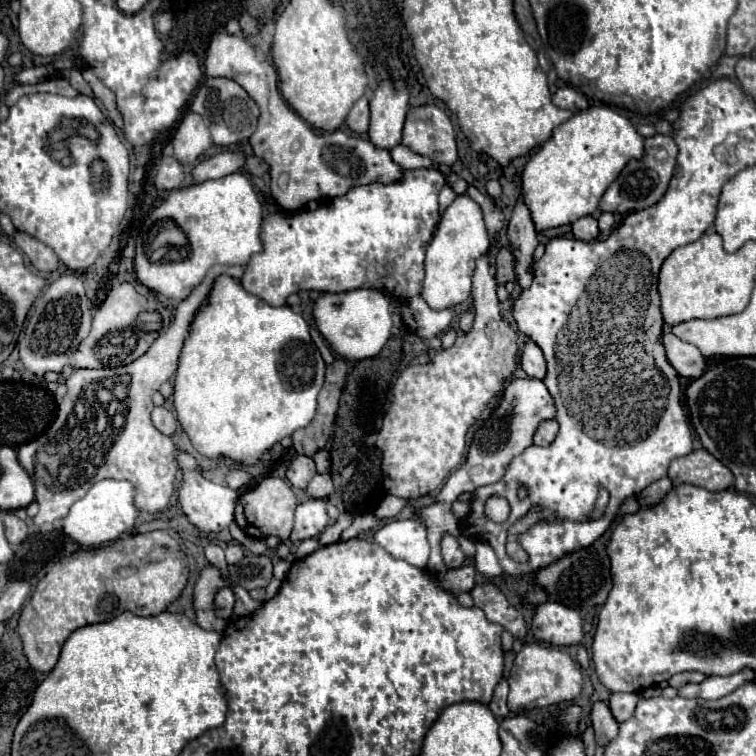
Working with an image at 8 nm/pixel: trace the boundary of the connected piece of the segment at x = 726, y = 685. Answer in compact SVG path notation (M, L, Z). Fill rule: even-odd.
M742 669L734 675L728 677L718 677L718 675L710 675L706 677L706 681L702 683L688 683L684 687L680 687L680 695L682 697L702 697L702 699L720 699L728 693L732 693L734 689L738 689L740 685L744 685L746 681L750 681L754 677L754 669Z

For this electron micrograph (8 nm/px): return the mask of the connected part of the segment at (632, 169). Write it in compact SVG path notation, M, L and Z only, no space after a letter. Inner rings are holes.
M654 135L654 137L646 139L642 159L628 161L626 169L622 169L622 173L616 177L616 181L604 193L604 197L600 201L600 211L630 213L630 211L638 211L638 209L646 209L650 205L656 205L664 197L664 193L668 189L668 183L670 183L674 167L676 167L676 155L678 155L678 147L672 141L672 137ZM658 149L666 149L668 151L668 161L664 161L664 163L656 161L656 151Z

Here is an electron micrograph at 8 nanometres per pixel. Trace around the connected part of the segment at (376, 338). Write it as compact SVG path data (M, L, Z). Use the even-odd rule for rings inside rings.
M350 289L342 293L322 293L312 307L318 331L332 349L350 361L376 357L392 335L390 299L378 289ZM350 331L354 331L350 335Z

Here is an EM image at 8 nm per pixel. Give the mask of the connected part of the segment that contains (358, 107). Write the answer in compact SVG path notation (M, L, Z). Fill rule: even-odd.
M360 97L352 111L348 113L348 119L346 119L348 127L360 135L364 135L368 131L368 123L370 123L370 111L368 111L368 99L366 97Z

